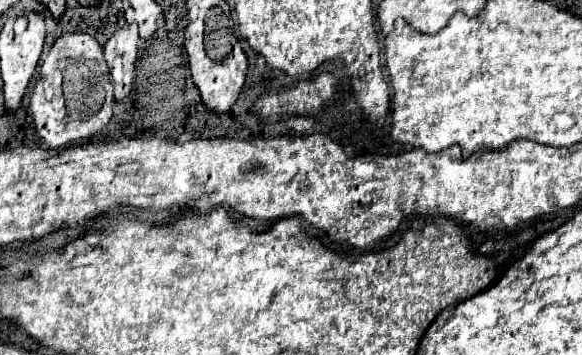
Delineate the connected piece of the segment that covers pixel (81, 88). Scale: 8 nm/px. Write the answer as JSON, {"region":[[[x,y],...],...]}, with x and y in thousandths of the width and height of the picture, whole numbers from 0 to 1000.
{"region":[[[149,93],[105,99],[91,121],[70,206],[74,217],[60,228],[50,262],[50,313],[64,375],[88,420],[101,420],[119,397],[149,392],[184,352],[194,324],[194,234],[177,166],[177,132],[163,104]]]}

